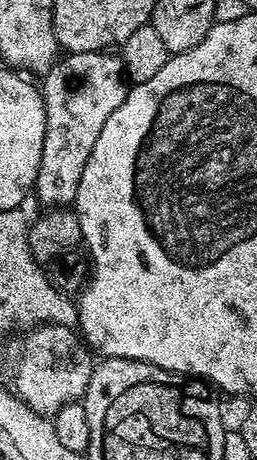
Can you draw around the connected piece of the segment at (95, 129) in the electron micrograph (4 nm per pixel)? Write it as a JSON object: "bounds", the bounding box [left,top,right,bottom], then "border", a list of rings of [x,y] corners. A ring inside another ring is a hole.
{"bounds":[33,51,129,207],"border":[[[111,51],[67,53],[60,56],[55,66],[42,78],[45,143],[41,147],[41,167],[37,171],[33,193],[34,196],[39,196],[43,207],[67,207],[74,202],[81,175],[85,171],[85,163],[89,163],[89,155],[101,135],[101,127],[105,127],[105,119],[109,119],[109,115],[113,115],[113,111],[121,107],[121,103],[127,97],[129,85],[125,80],[123,58],[116,54],[114,57],[113,54]]]}

